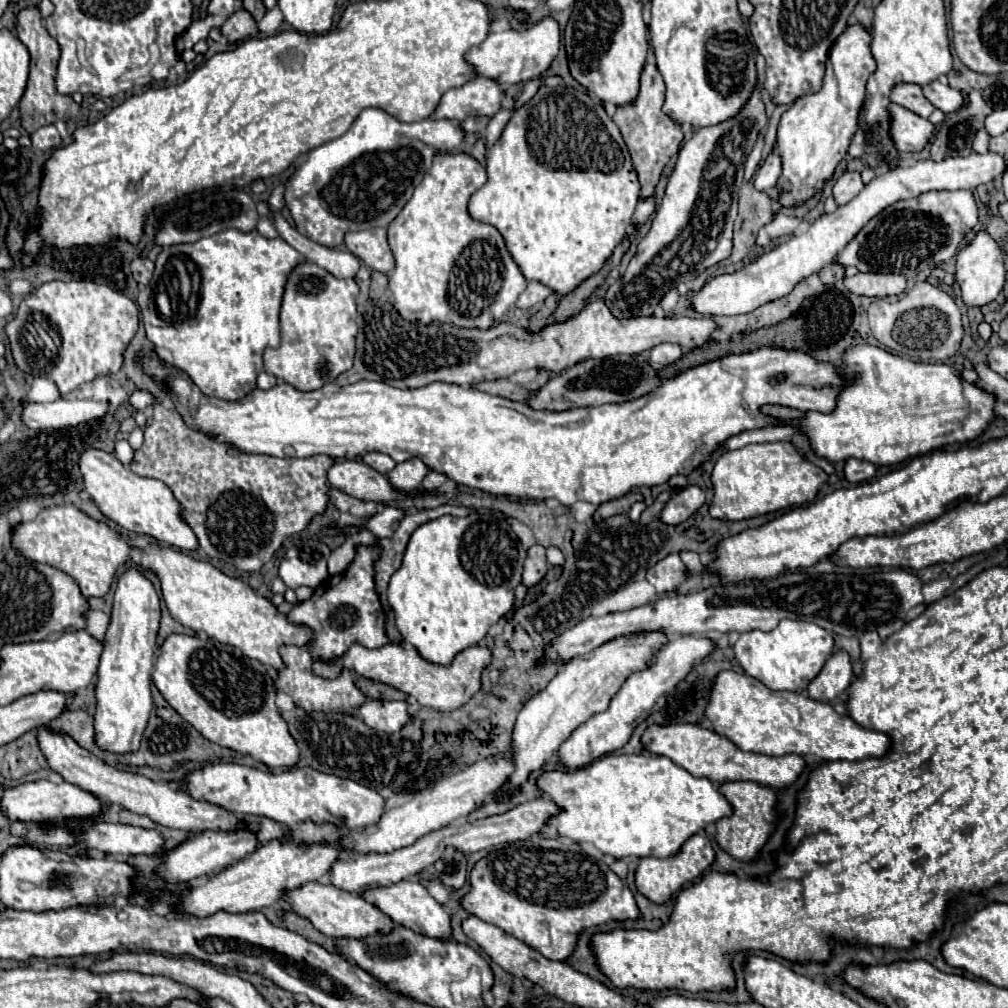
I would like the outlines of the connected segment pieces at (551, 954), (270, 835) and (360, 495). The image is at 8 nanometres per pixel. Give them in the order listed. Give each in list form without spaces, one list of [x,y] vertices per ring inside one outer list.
[[[535,835],[525,841],[511,843],[481,859],[473,867],[469,881],[471,891],[463,897],[463,907],[471,915],[501,927],[553,961],[565,961],[575,951],[581,931],[609,921],[637,919],[641,915],[631,889],[601,859],[591,857],[579,843],[573,841],[563,843],[559,839],[543,839]]]
[[[261,817],[261,829],[257,829],[257,833],[255,833],[259,845],[263,845],[267,841],[273,841],[273,839],[283,841],[285,835],[287,835],[287,829],[283,829],[277,821],[267,819],[267,817]]]
[[[359,459],[335,461],[335,465],[327,471],[327,481],[331,487],[361,501],[389,503],[403,497],[403,493],[391,487],[385,475],[371,469]]]

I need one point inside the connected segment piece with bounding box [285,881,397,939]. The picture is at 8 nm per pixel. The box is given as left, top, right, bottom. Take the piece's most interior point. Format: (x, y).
(337, 913)

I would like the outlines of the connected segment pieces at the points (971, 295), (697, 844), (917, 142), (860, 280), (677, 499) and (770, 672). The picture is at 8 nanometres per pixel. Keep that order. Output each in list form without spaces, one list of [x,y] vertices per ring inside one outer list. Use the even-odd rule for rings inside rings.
[[[977,233],[977,237],[963,247],[957,253],[957,271],[955,271],[955,279],[961,287],[961,299],[965,303],[965,307],[983,307],[989,305],[991,301],[997,299],[997,295],[1003,289],[1005,283],[1005,263],[1003,263],[1003,253],[999,249],[999,245],[995,243],[995,239],[989,233]]]
[[[693,835],[677,855],[667,857],[667,859],[657,859],[657,857],[643,857],[639,861],[637,867],[637,889],[653,903],[669,903],[671,897],[681,891],[681,887],[689,881],[693,881],[695,877],[699,877],[711,863],[715,861],[715,851],[711,847],[711,843],[703,837],[703,835]],[[709,849],[709,853],[707,853]]]
[[[895,103],[891,105],[891,113],[893,113],[891,137],[895,139],[897,149],[917,153],[923,151],[935,133],[935,125],[929,119],[917,117],[917,113]]]
[[[857,273],[855,277],[843,279],[845,287],[855,295],[865,297],[889,297],[905,291],[905,277],[901,275],[883,275],[883,273]]]
[[[689,485],[681,491],[677,491],[665,505],[665,509],[661,511],[661,521],[665,525],[679,525],[683,521],[687,521],[705,501],[705,495],[699,487]]]
[[[783,619],[773,631],[747,631],[741,633],[733,645],[735,659],[747,675],[761,681],[775,691],[805,691],[807,685],[819,675],[827,657],[833,653],[833,637],[825,629],[809,621]]]

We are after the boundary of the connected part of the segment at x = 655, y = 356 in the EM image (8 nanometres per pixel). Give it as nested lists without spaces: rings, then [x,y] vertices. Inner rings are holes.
[[[661,343],[661,345],[651,349],[649,359],[651,359],[651,363],[655,367],[665,367],[665,365],[671,365],[673,361],[677,361],[681,355],[683,355],[681,345],[677,345],[677,343]]]

